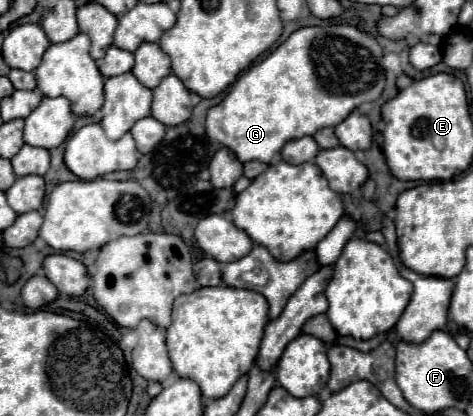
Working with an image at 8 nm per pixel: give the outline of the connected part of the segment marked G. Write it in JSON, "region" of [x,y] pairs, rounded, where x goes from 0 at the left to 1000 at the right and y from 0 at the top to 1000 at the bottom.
{"region":[[[636,65],[615,79],[615,89],[594,103],[577,127],[569,127],[556,147],[522,166],[488,204],[476,238],[438,267],[433,320],[450,344],[484,353],[510,392],[573,392],[573,382],[594,363],[607,339],[662,325],[670,310],[683,305],[708,305],[763,248],[793,243],[814,209],[814,180],[801,156],[805,137],[810,118],[801,113],[801,103],[755,65]]]}

